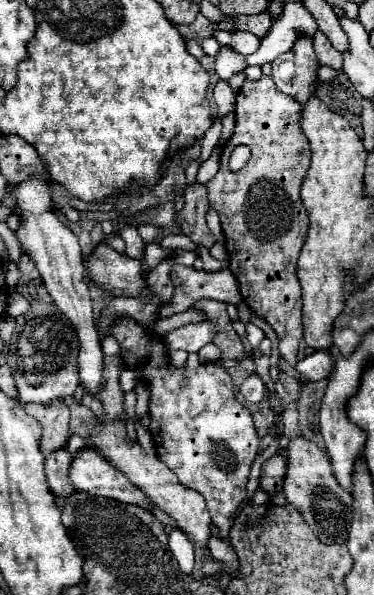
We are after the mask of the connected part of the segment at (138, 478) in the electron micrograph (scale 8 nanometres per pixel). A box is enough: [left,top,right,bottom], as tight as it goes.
[93,356,211,548]

